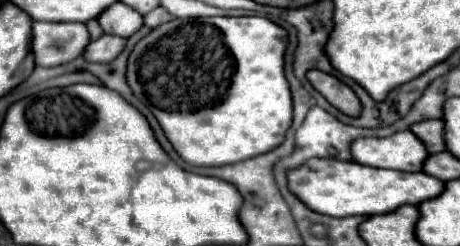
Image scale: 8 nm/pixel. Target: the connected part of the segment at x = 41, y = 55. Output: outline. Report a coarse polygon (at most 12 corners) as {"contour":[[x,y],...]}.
{"contour":[[34,22],[36,66],[78,58],[86,24]]}

